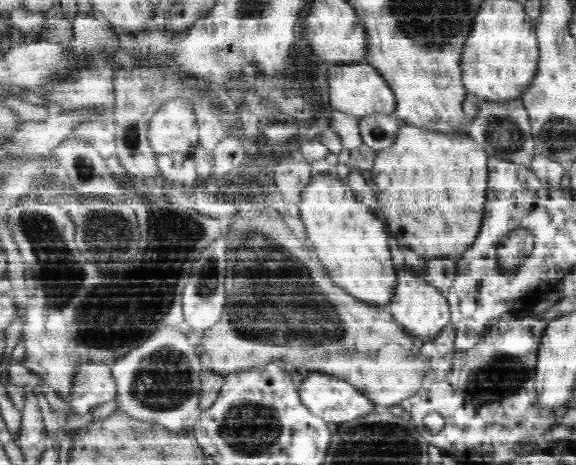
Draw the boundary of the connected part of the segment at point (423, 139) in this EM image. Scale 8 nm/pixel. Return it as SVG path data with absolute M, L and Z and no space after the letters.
M405 125L390 148L377 151L374 165L367 173L367 182L376 192L379 213L389 226L389 232L413 252L425 259L437 256L461 256L477 238L488 196L488 158L490 156L469 134L425 131Z

